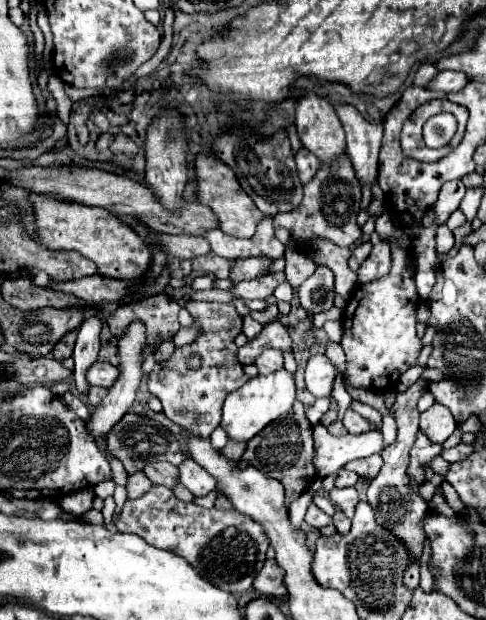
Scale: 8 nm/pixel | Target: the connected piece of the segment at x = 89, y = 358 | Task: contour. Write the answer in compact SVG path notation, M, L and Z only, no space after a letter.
M94 311L88 313L88 317L84 319L84 323L78 329L78 339L76 339L72 357L76 361L76 365L74 365L76 389L82 395L86 395L86 389L90 387L86 381L86 369L90 365L94 365L98 351L100 351L100 329L102 329L102 323Z

